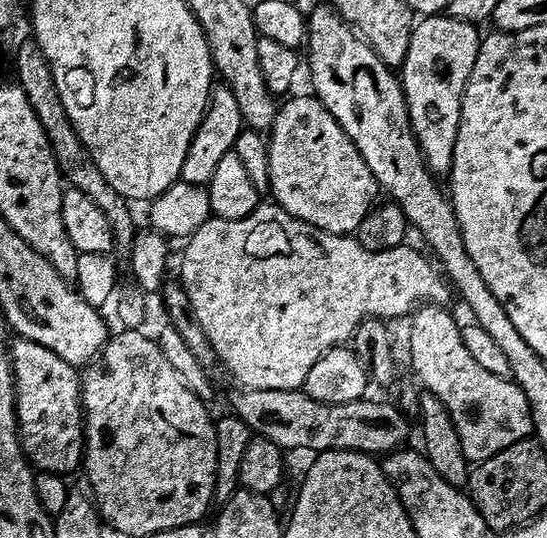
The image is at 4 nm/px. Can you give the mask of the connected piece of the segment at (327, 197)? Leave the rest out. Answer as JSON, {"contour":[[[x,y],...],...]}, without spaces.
{"contour":[[[308,93],[289,99],[275,110],[274,124],[262,136],[260,176],[265,202],[305,223],[349,232],[372,183],[368,162],[317,97]]]}

